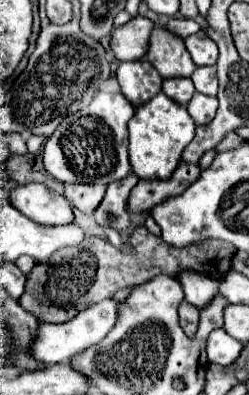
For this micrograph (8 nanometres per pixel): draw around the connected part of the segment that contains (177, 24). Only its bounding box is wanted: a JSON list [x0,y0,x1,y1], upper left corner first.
[167,19,199,39]

